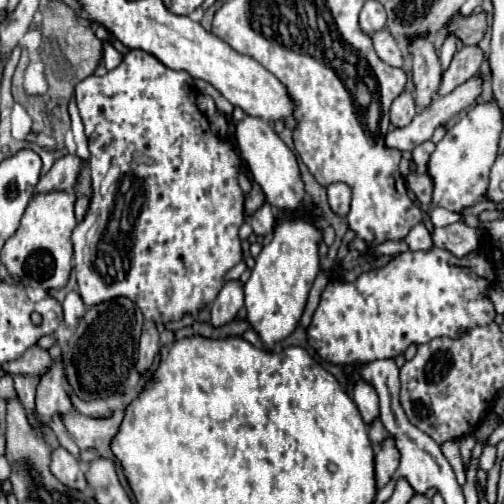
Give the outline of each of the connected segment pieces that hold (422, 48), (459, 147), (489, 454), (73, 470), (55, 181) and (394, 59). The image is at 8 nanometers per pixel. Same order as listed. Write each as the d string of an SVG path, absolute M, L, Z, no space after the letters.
M416 39L408 45L408 53L412 57L412 73L414 73L414 101L418 109L426 109L432 103L432 97L438 93L442 81L442 67L434 45L430 39Z
M492 103L472 107L452 129L446 131L444 139L436 145L436 151L428 161L428 173L434 179L434 205L446 207L450 211L460 211L484 199L490 169L498 155L500 133L502 111Z
M486 445L484 451L482 451L482 457L480 457L480 469L490 471L492 465L494 465L494 459L496 459L496 447Z
M58 447L52 451L50 469L56 475L56 479L60 483L64 483L66 487L80 489L80 491L86 489L86 477L84 477L84 471L80 467L80 461L76 457L72 457L64 447Z
M78 155L60 157L52 169L40 177L34 195L50 193L50 191L72 191L76 185L76 177L86 167L86 163Z
M380 29L372 35L374 41L374 49L378 53L378 57L388 63L388 65L396 65L396 67L404 67L404 53L400 49L400 45L396 43L396 39L388 33L388 29Z

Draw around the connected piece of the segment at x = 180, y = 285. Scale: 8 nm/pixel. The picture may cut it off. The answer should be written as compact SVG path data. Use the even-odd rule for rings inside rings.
M132 49L124 55L122 63L108 71L104 77L86 77L76 85L76 103L82 115L84 131L88 137L88 147L90 147L90 177L92 177L92 199L88 205L88 211L84 215L84 221L80 221L74 227L72 233L72 243L74 243L74 269L76 269L76 279L78 279L78 289L82 295L82 301L86 305L98 305L100 301L108 301L108 297L118 297L126 295L130 301L134 301L144 317L148 321L156 323L170 323L182 319L186 313L198 313L202 307L212 303L216 299L216 293L224 285L224 275L242 259L242 249L240 249L240 239L238 239L238 229L244 223L244 193L238 185L238 171L242 169L242 161L232 149L230 143L218 139L210 131L210 123L206 115L196 107L196 89L194 89L194 79L188 71L174 71L162 65L154 55ZM104 163L114 163L120 167L120 179L116 185L108 191L108 195L100 195L100 181L106 175Z

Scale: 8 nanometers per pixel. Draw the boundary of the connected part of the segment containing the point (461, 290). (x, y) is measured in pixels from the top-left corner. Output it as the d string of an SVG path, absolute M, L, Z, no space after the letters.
M432 247L432 249L428 249L428 251L410 251L410 249L408 249L408 251L400 253L400 255L394 255L384 267L364 271L358 279L354 279L354 281L350 281L350 283L346 283L346 281L330 281L330 283L326 285L326 289L322 291L318 309L314 311L312 323L310 323L308 329L306 329L306 331L308 331L308 343L316 349L316 353L318 353L324 361L328 361L328 363L332 363L332 365L366 365L366 363L376 361L376 359L394 359L396 355L402 355L412 343L422 345L422 343L428 343L428 341L432 341L432 339L436 339L436 337L452 337L452 339L458 339L462 333L466 333L466 331L470 331L470 329L474 329L474 327L478 327L478 325L488 325L488 323L494 321L496 311L494 311L492 301L490 301L488 295L486 295L486 289L488 289L494 281L496 281L496 269L494 269L494 265L488 261L484 247L480 247L480 249L476 249L476 251L468 253L468 255L464 255L464 257L460 257L460 259L458 259L456 255L452 255L450 251L438 249L438 247Z

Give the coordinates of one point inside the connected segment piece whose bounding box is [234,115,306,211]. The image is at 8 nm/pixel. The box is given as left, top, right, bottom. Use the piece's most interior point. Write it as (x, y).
(273, 165)

